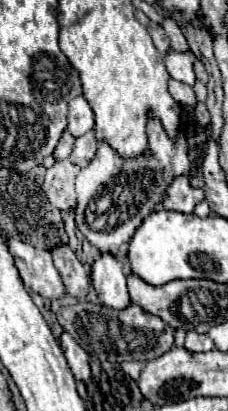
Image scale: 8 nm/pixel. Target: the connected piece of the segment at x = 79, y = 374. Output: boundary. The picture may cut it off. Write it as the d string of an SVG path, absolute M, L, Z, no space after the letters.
M64 333L60 337L60 345L62 345L62 351L64 351L66 359L68 359L68 365L70 365L72 373L74 373L74 377L78 381L88 381L90 375L92 375L90 373L90 355L68 333Z

